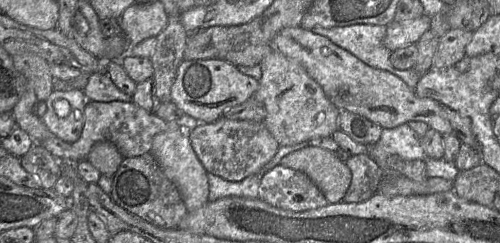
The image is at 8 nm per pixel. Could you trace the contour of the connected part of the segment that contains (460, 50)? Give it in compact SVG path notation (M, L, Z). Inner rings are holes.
M450 29L439 41L433 67L438 69L448 68L466 56L466 46L470 42L474 31Z

